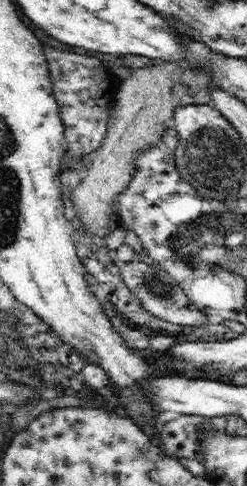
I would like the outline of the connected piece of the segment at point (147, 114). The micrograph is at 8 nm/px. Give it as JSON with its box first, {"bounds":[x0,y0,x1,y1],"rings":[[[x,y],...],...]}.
{"bounds":[71,61,183,235],"rings":[[[153,61],[150,66],[135,68],[134,73],[122,80],[121,87],[117,90],[114,105],[114,114],[108,121],[105,139],[99,147],[97,157],[91,159],[85,178],[72,191],[71,201],[77,210],[78,226],[88,233],[108,235],[114,228],[117,218],[116,209],[119,193],[129,186],[132,176],[136,173],[134,162],[142,150],[149,150],[156,146],[162,146],[161,141],[165,131],[172,128],[175,107],[179,104],[173,95],[174,83],[180,81],[180,73],[183,71],[183,61]]]}

